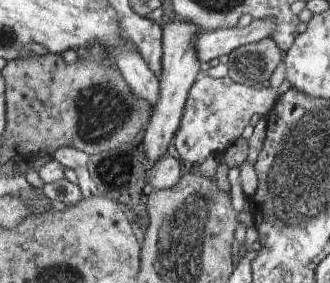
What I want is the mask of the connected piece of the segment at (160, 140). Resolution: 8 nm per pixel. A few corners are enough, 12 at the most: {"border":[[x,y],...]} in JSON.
{"border":[[175,17],[163,28],[161,97],[145,128],[152,165],[180,129],[201,73],[204,30]]}

